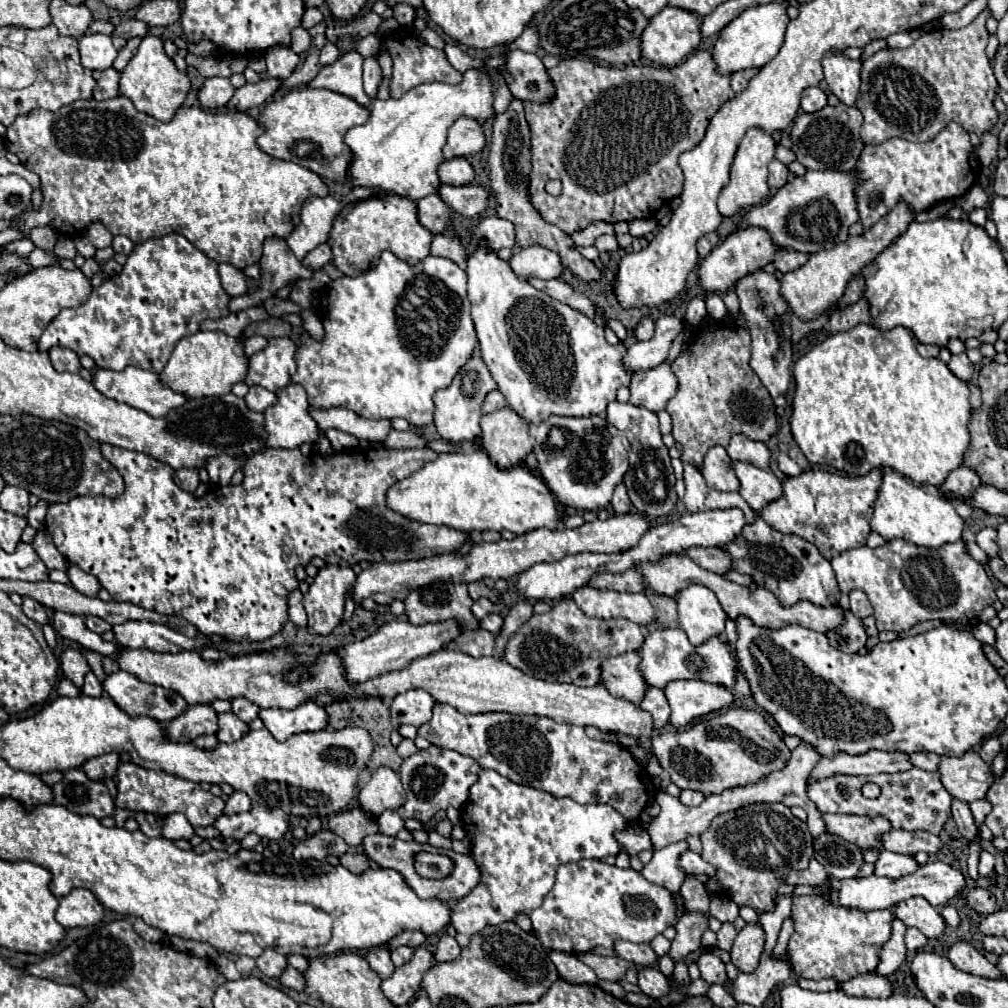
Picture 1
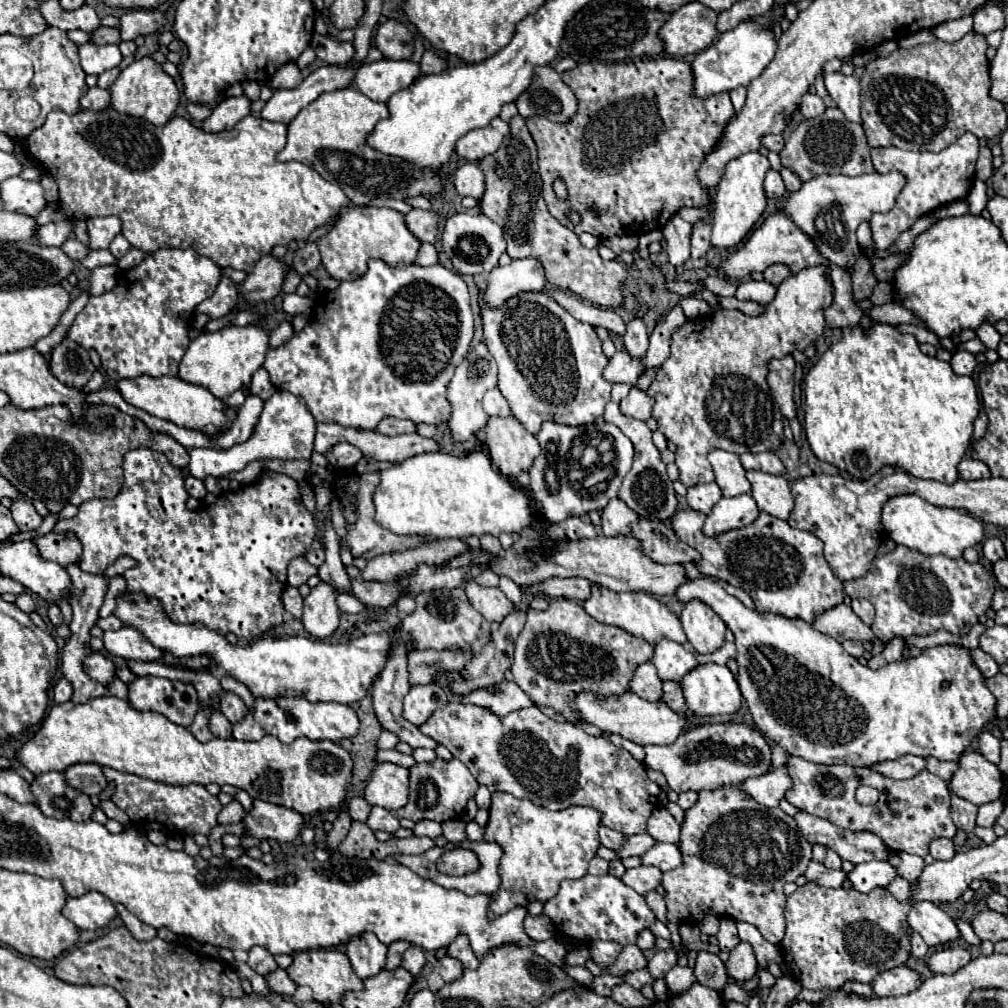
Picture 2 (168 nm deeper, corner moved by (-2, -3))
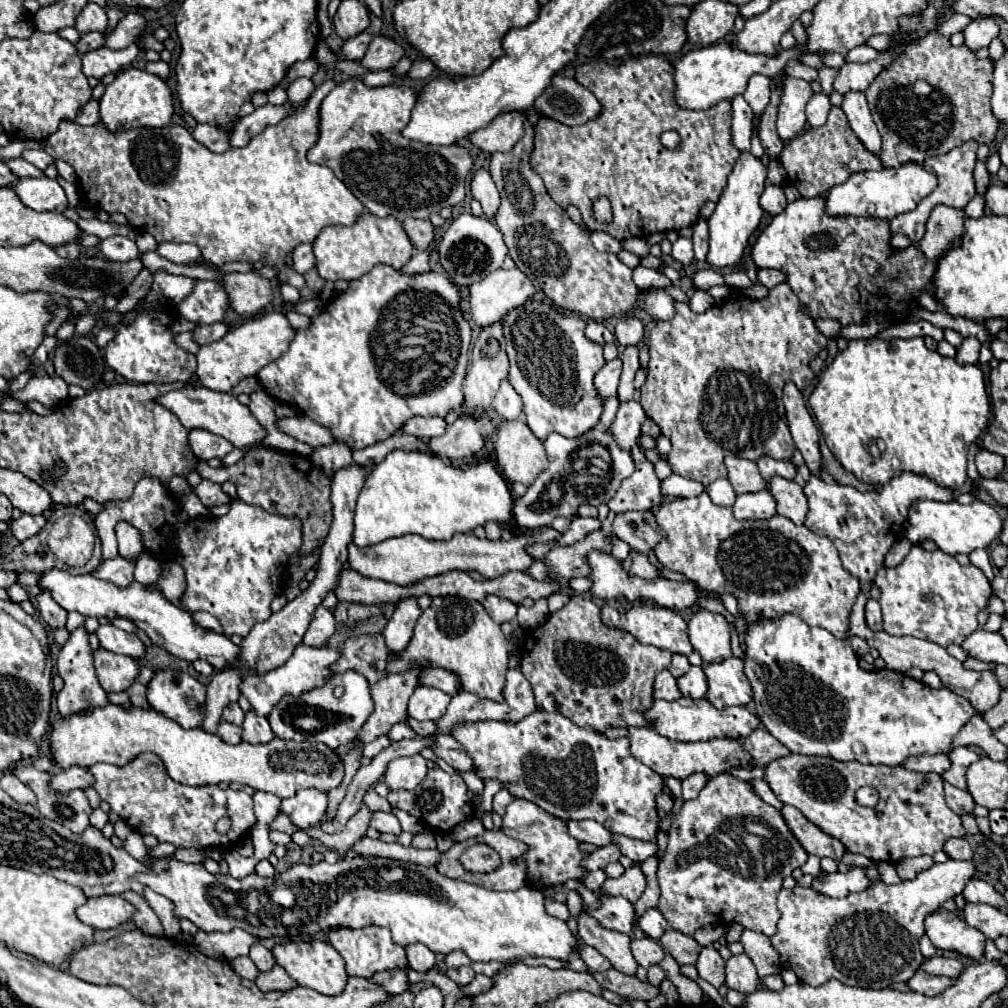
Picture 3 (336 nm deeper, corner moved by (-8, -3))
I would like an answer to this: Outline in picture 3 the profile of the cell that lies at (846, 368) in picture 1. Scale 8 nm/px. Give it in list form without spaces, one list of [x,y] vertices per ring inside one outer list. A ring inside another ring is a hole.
[[[921,337],[915,339],[851,339],[833,363],[821,373],[809,405],[835,459],[857,479],[883,485],[903,471],[927,475],[937,483],[957,489],[967,479],[967,447],[987,429],[990,396],[977,365],[959,365],[955,359],[929,351]]]

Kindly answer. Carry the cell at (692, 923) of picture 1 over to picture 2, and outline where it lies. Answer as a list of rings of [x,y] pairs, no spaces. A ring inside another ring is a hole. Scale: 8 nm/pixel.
[[[669,949],[669,951],[657,951],[653,955],[653,959],[649,961],[647,969],[649,973],[653,975],[653,979],[659,979],[661,973],[665,975],[669,969],[673,969],[677,965],[677,955],[675,955],[675,949]]]

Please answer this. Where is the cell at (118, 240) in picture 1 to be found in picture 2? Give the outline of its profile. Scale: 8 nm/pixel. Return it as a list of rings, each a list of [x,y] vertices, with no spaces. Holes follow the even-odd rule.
[[[117,235],[117,237],[111,241],[111,245],[109,245],[109,251],[111,251],[117,259],[123,257],[129,249],[131,249],[131,245],[129,245],[129,241],[127,241],[123,235]]]

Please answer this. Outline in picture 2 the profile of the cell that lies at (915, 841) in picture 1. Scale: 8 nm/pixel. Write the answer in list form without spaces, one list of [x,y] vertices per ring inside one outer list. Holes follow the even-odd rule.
[[[935,839],[931,843],[931,855],[933,855],[933,859],[943,859],[943,861],[951,859],[955,855],[953,841],[951,839]]]

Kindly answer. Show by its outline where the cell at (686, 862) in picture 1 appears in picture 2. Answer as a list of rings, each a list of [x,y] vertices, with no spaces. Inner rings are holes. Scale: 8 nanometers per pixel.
[[[655,843],[639,859],[643,865],[653,865],[661,871],[671,871],[681,865],[681,851],[677,845],[671,845],[671,843]]]

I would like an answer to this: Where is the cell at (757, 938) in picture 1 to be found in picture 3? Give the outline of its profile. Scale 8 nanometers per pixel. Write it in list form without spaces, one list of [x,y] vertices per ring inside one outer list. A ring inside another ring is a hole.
[[[747,953],[731,955],[727,959],[725,973],[727,973],[727,987],[737,989],[737,991],[741,991],[745,995],[753,993],[757,989],[757,985],[759,985],[757,969],[755,969],[755,965],[753,965],[753,961],[749,959]]]

